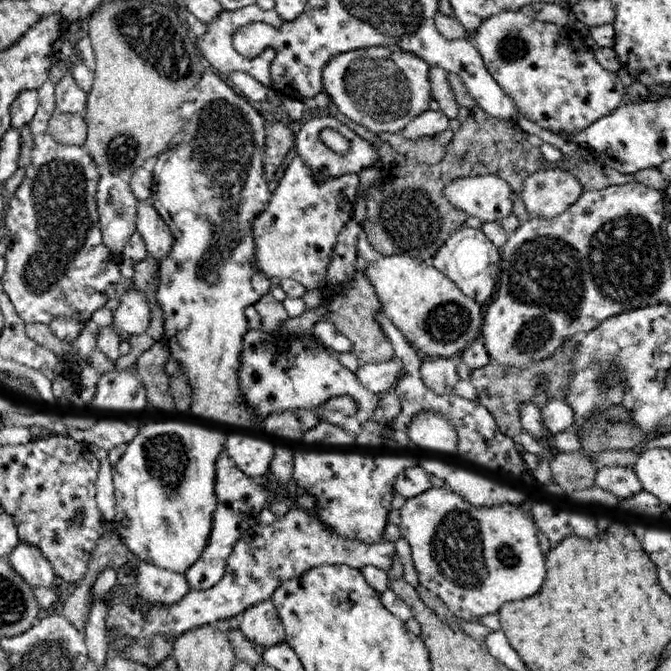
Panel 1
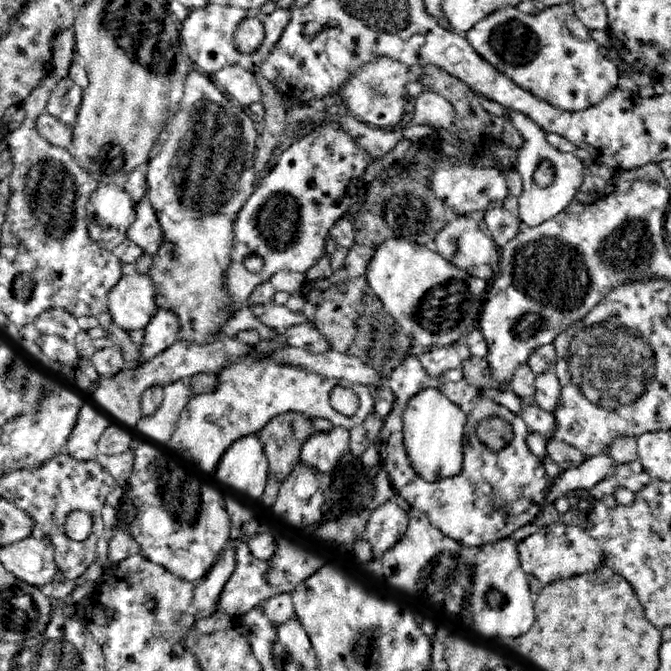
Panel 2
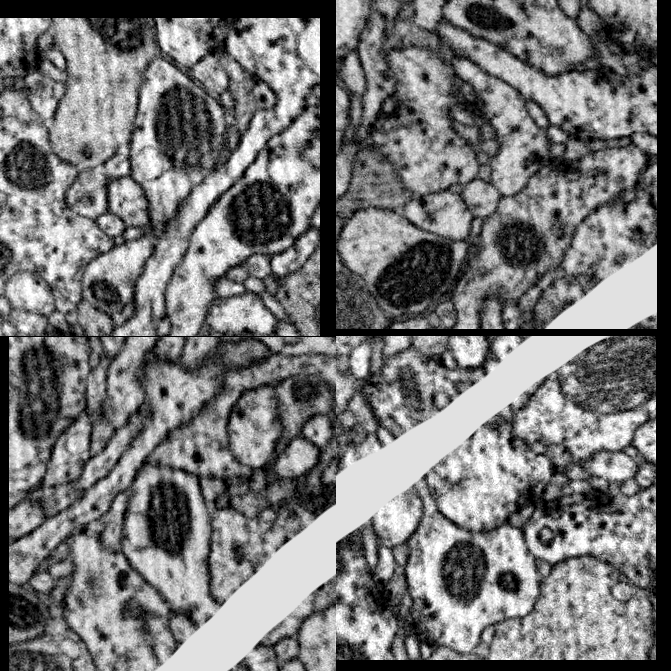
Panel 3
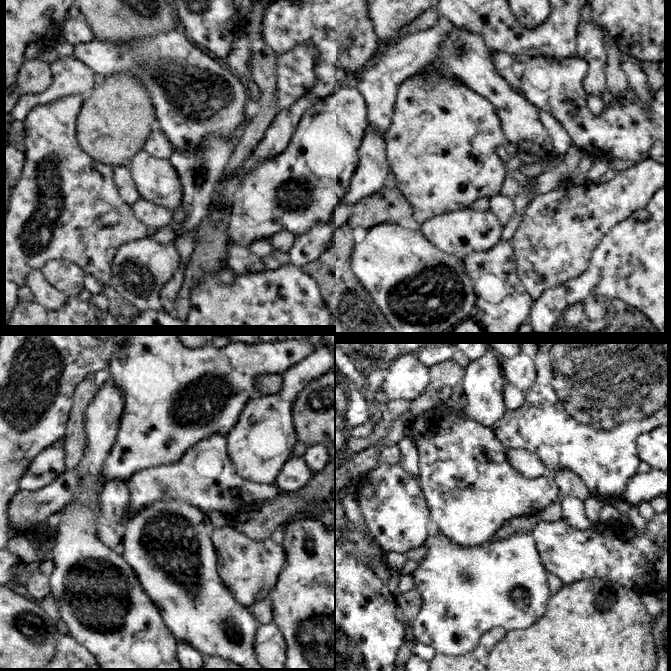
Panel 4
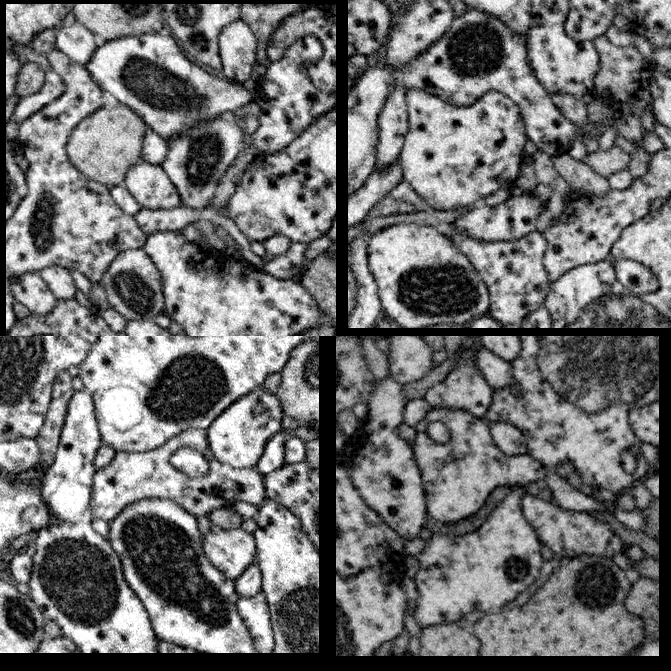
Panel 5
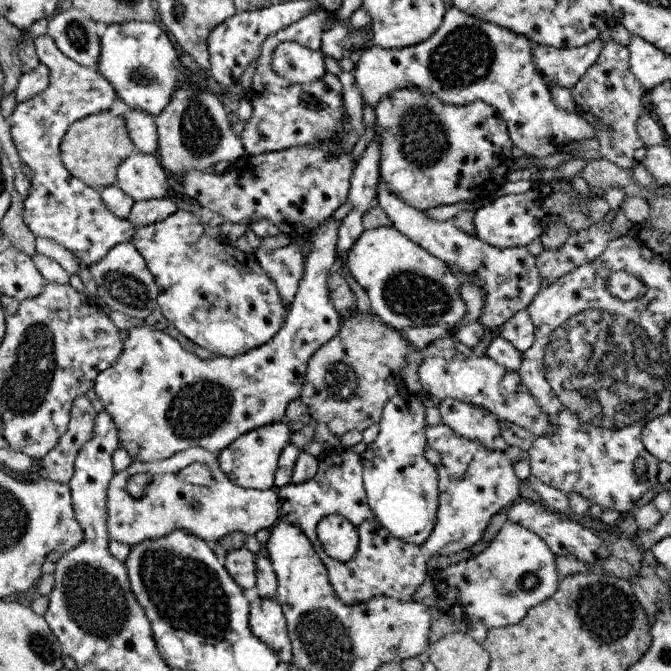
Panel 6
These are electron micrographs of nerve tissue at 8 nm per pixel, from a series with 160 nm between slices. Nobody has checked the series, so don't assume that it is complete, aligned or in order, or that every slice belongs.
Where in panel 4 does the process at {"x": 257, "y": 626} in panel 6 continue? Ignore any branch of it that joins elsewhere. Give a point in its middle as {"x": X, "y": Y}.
{"x": 272, "y": 648}

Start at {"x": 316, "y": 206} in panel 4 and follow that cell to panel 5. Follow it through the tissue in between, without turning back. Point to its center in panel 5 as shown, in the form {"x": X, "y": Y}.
{"x": 299, "y": 193}

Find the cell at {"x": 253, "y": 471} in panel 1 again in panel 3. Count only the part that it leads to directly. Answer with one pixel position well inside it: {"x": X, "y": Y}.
{"x": 254, "y": 429}

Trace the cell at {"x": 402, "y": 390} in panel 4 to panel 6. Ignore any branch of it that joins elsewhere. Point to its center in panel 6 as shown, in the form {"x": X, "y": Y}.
{"x": 478, "y": 380}

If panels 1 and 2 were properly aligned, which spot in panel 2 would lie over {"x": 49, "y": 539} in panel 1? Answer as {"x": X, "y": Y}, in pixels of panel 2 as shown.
{"x": 54, "y": 545}

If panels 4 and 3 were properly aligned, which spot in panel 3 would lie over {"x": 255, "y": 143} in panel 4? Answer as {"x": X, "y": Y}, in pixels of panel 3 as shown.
{"x": 220, "y": 155}

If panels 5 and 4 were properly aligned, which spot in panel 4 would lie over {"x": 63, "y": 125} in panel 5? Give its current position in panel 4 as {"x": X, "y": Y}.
{"x": 63, "y": 110}

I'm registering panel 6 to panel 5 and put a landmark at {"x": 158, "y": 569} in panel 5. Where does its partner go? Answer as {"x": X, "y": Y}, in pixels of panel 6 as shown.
{"x": 175, "y": 587}

